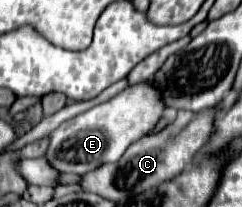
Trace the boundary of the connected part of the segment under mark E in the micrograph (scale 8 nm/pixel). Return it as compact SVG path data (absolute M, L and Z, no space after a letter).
M142 81L132 87L126 87L116 97L106 103L100 103L70 121L64 121L52 135L50 147L46 151L46 159L60 173L78 173L84 175L94 171L104 163L118 161L124 151L142 135L148 135L164 113L164 103L160 99L160 91L156 91L152 81Z

